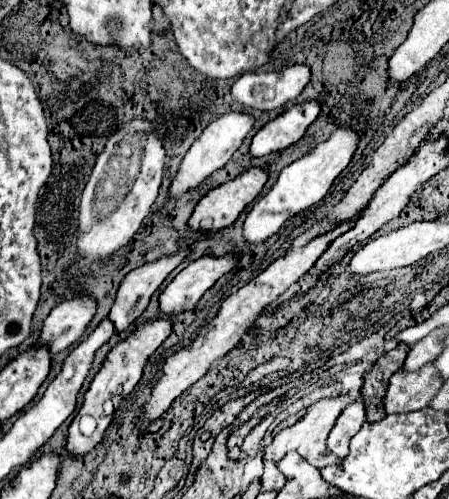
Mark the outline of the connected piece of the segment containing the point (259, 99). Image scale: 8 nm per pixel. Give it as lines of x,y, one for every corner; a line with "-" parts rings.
294,64
282,72
244,72
232,86
232,98
250,110
270,112
300,96
310,82
310,68

